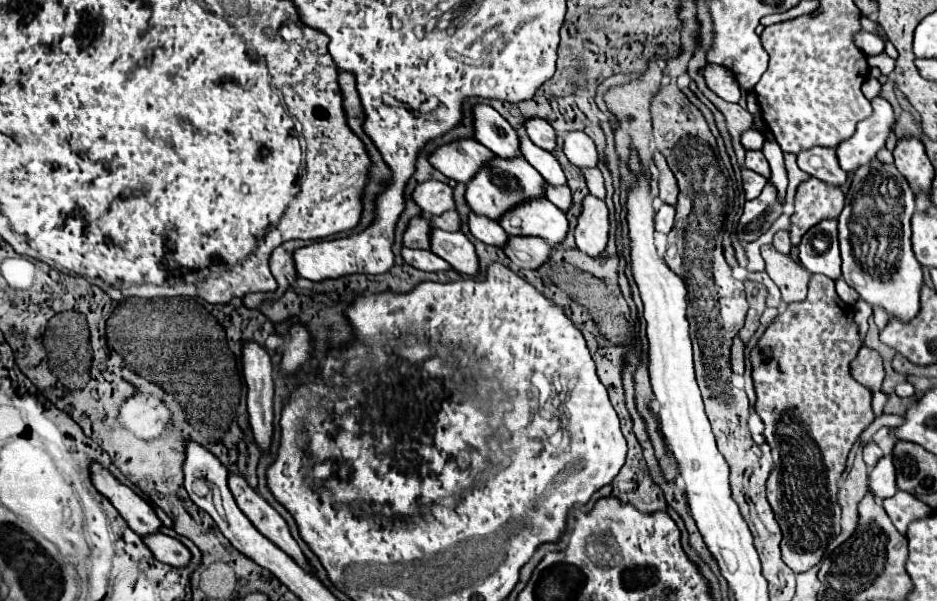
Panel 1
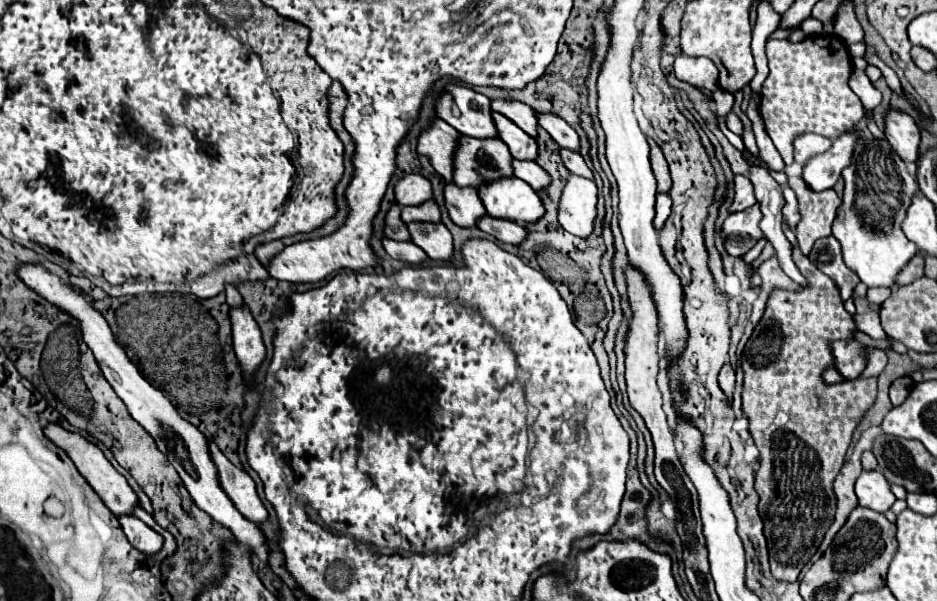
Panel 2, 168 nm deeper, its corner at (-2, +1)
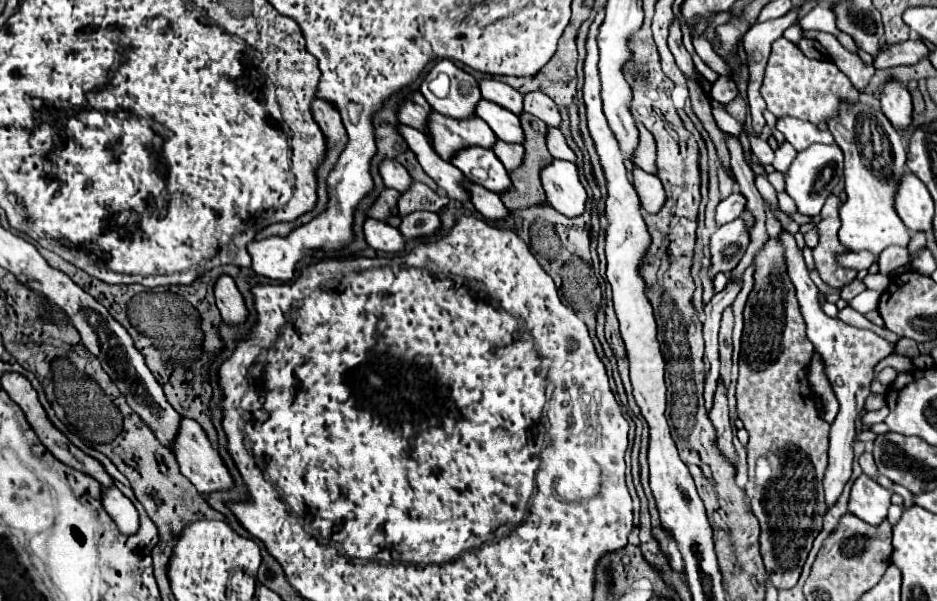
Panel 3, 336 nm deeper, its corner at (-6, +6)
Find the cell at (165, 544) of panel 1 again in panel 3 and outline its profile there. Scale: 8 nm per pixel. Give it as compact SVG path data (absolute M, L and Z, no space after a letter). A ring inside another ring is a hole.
M101 486L101 504L121 534L133 534L139 528L139 518L133 502L115 486Z

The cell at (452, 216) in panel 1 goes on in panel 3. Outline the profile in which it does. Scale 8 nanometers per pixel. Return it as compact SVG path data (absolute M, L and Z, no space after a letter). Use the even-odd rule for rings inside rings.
M413 182L411 188L399 196L397 208L399 208L399 216L409 214L409 212L415 212L415 210L439 212L443 208L443 204L447 206L449 202L451 200L447 196L439 196L437 192L433 192L423 182Z

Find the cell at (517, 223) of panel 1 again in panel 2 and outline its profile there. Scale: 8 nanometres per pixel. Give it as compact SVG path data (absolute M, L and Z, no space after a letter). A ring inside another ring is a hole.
M517 177L503 179L503 183L491 183L491 187L483 187L483 193L479 195L487 213L495 219L535 223L545 215L541 197Z

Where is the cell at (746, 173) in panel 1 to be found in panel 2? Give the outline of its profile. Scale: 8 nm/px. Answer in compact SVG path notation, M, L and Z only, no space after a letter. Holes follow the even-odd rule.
M747 175L735 177L735 201L731 205L731 211L743 211L747 207L753 207L757 203L753 193L753 183Z

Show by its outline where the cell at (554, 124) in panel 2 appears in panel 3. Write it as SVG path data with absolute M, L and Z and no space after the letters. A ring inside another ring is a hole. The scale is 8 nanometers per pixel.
M527 92L527 94L523 94L523 110L533 114L535 118L543 120L545 124L555 126L555 128L561 122L557 104L549 96L545 96L543 92Z

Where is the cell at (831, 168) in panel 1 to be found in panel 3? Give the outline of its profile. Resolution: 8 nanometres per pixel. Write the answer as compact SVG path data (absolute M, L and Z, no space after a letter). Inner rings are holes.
M777 118L775 128L785 136L785 140L797 150L805 150L811 144L833 144L831 132L829 130L819 130L815 124L811 122L803 122L799 118Z

